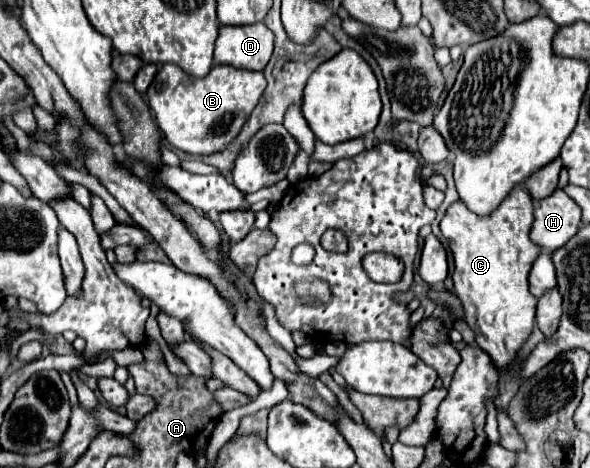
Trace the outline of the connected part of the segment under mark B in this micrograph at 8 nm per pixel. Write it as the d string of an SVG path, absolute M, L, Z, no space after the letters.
M163 64L159 72L155 74L151 86L147 88L147 98L149 106L155 112L157 126L165 134L167 142L187 154L215 154L221 152L229 142L235 140L239 134L241 126L247 122L251 110L257 106L267 82L261 72L251 72L251 70L239 70L235 66L213 66L211 72L205 78L193 78L189 74L183 74L181 68L175 64Z

